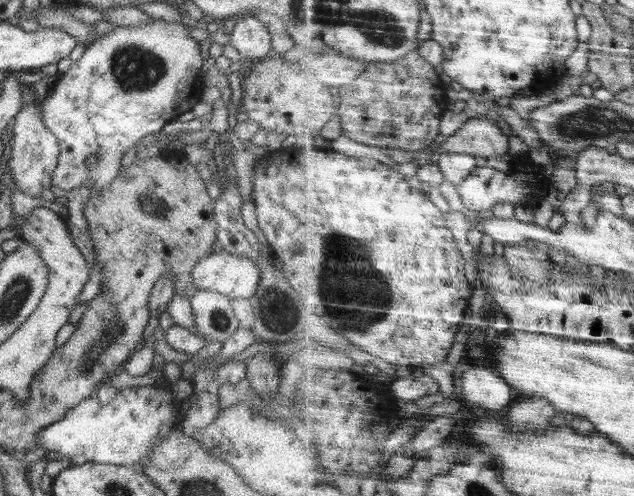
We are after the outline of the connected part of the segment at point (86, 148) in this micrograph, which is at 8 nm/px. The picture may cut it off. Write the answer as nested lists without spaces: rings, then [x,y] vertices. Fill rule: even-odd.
[[[151,17],[141,26],[117,26],[89,43],[81,58],[73,61],[67,72],[60,73],[46,98],[39,102],[40,119],[58,138],[60,148],[52,184],[66,191],[87,186],[91,195],[109,188],[137,141],[159,132],[164,124],[190,111],[201,100],[205,89],[202,66],[199,42],[177,21]],[[93,154],[98,156],[98,161],[90,167],[85,161]]]

